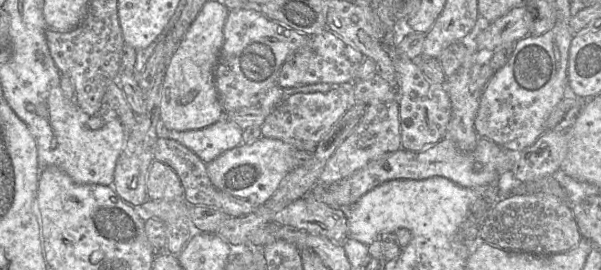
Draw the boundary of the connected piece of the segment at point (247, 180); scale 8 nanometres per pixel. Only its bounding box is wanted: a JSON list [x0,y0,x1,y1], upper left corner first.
[206,137,296,205]

